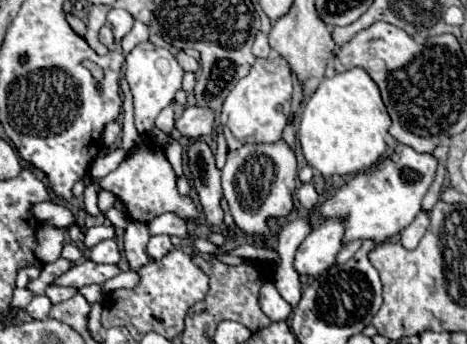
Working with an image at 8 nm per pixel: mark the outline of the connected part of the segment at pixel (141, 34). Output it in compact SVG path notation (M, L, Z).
M135 21L133 29L131 29L131 31L123 37L123 41L121 41L123 53L125 53L125 55L131 53L135 45L139 45L139 43L143 43L143 41L147 41L147 39L149 39L149 31L147 31L147 27L145 27L141 21Z

